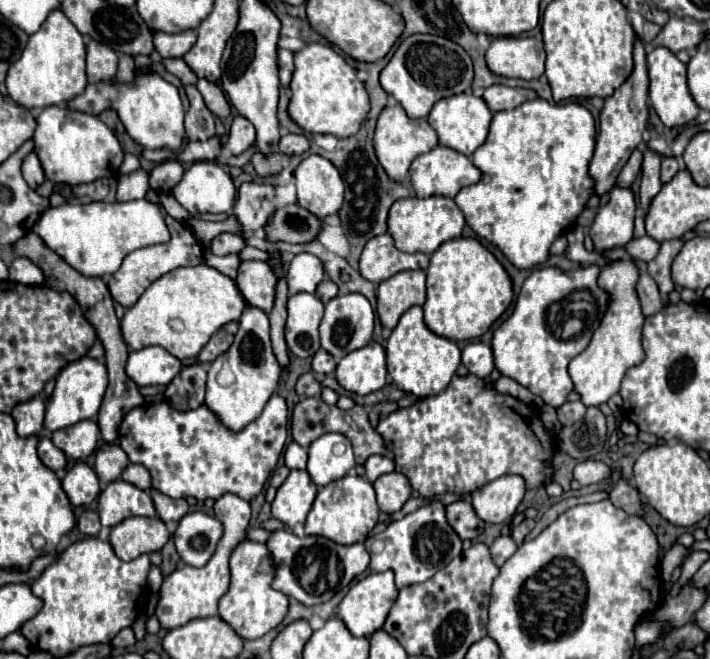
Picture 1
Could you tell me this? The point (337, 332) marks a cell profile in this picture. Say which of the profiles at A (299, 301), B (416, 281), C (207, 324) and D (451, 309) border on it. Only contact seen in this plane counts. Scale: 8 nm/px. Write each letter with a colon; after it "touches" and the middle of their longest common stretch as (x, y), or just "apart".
A: touches (319, 326)
B: touches (375, 315)
C: apart
D: apart

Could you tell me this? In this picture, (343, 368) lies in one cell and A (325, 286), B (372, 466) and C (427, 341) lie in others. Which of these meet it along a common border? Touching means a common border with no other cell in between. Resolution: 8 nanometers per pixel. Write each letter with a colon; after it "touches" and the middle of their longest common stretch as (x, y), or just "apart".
A: apart
B: apart
C: touches (386, 364)

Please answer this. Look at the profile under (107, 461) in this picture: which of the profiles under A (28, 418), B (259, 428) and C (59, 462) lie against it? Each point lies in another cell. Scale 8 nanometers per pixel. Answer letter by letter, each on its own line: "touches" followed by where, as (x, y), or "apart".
A: apart
B: touches (124, 452)
C: apart

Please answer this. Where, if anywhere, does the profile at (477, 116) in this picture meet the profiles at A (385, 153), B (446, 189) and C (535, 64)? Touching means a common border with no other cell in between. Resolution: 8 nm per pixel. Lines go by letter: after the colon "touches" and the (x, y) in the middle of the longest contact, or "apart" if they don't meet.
A: touches (433, 129)
B: touches (454, 150)
C: apart

